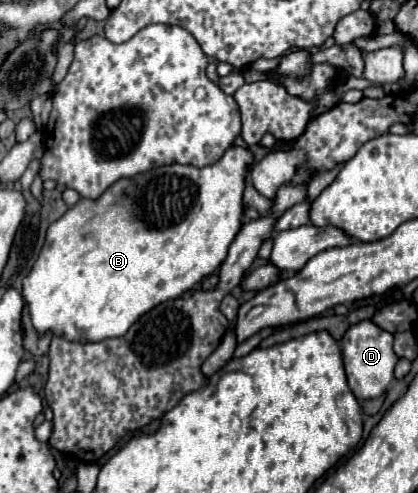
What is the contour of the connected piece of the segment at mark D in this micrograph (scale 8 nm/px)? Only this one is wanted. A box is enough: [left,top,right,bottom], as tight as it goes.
[341,321,399,401]

